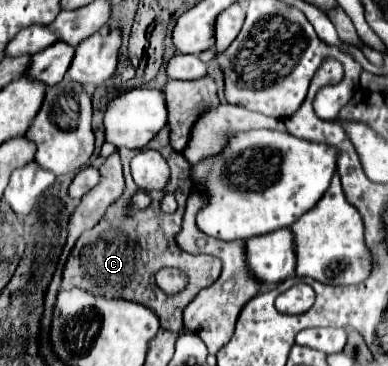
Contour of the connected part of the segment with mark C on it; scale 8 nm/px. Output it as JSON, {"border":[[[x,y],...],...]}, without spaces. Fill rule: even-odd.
{"border":[[[163,127],[159,131],[159,135],[149,143],[151,149],[159,151],[169,167],[171,167],[171,179],[167,183],[165,193],[173,193],[177,197],[177,211],[173,215],[165,215],[159,209],[159,201],[165,193],[161,191],[151,191],[151,205],[143,211],[137,211],[131,219],[123,219],[123,209],[127,205],[127,199],[137,191],[137,185],[131,179],[129,173],[129,161],[131,161],[131,149],[119,149],[121,155],[121,163],[123,163],[123,173],[125,173],[125,191],[123,191],[123,199],[119,199],[119,203],[115,203],[111,209],[105,211],[103,219],[99,225],[95,225],[93,229],[85,231],[75,247],[71,249],[65,267],[63,267],[63,279],[61,279],[61,289],[73,289],[73,287],[81,287],[85,291],[91,291],[93,295],[107,295],[107,299],[131,299],[131,301],[139,301],[145,307],[151,307],[155,313],[159,313],[161,319],[161,327],[169,329],[169,331],[177,331],[181,327],[181,313],[185,309],[185,305],[203,289],[209,287],[211,283],[215,283],[215,279],[221,273],[221,261],[217,257],[211,255],[189,255],[183,253],[177,243],[175,243],[175,235],[181,229],[181,219],[185,213],[185,203],[189,197],[189,189],[191,189],[191,175],[189,169],[191,165],[187,163],[187,159],[173,151],[169,145],[169,129]],[[161,267],[179,267],[189,275],[189,285],[177,293],[177,295],[165,295],[157,285],[155,285],[155,273]]]}

